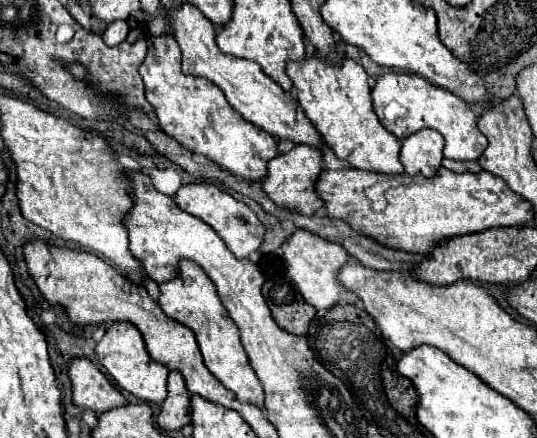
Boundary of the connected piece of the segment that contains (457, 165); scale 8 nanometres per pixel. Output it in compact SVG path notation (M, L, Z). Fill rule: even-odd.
M444 159L442 165L450 171L456 171L456 173L480 173L482 171L482 167L476 161L450 161L450 159Z

